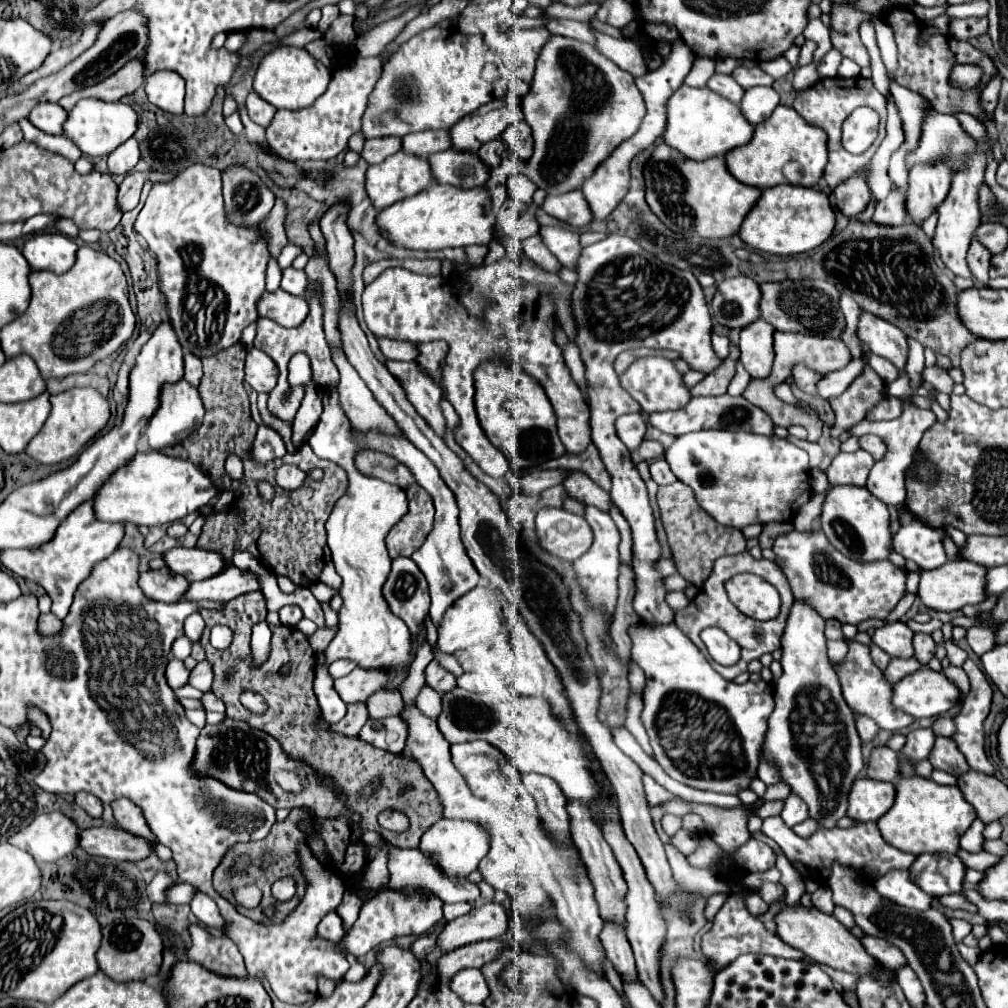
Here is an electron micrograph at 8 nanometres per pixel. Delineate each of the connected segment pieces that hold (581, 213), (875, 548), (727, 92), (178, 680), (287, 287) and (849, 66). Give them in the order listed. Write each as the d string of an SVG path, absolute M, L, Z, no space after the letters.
M570 191L564 195L548 195L542 209L554 219L568 223L572 227L578 227L578 229L590 225L594 219L582 191Z
M838 485L828 489L828 497L824 501L820 527L830 539L830 543L854 561L884 561L892 551L892 531L890 531L890 515L888 507L870 495L864 487L854 485Z
M714 73L706 83L714 93L730 99L732 103L740 103L744 97L744 87L740 87L730 75L718 75Z
M170 659L166 665L166 681L172 689L180 689L188 683L188 669L184 667L182 661Z
M288 267L282 271L282 283L280 287L292 295L298 295L302 297L304 295L304 287L306 287L306 275L294 267Z
M844 59L838 69L838 77L858 77L858 75L860 75L860 67L854 61Z

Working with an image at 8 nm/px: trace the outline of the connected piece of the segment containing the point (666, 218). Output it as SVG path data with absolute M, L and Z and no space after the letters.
M660 143L644 167L646 201L658 219L684 237L700 235L708 239L732 237L740 231L744 215L750 213L762 191L740 183L726 167L726 157L690 161L670 145Z

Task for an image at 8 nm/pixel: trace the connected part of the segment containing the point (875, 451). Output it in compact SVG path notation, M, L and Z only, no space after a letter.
M864 435L864 437L860 437L860 447L864 451L868 451L874 457L874 461L880 461L884 457L884 453L886 453L884 441L880 437L876 437L876 435Z

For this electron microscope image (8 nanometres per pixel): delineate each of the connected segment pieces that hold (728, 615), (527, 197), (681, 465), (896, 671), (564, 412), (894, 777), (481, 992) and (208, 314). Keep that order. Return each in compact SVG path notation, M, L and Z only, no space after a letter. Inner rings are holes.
M748 551L744 553L738 553L738 555L726 555L726 557L720 557L716 563L714 563L714 569L710 573L710 577L706 579L706 583L702 585L700 593L692 599L692 603L686 607L686 609L680 609L676 611L676 625L692 639L692 643L702 649L700 645L700 631L706 629L706 627L720 627L724 629L740 647L742 647L742 657L736 665L732 667L722 667L722 665L712 665L724 679L734 679L736 675L744 673L746 671L746 665L752 661L752 659L760 659L760 655L764 653L772 653L776 649L780 649L780 637L784 633L784 627L786 627L786 619L788 619L788 613L790 613L790 607L794 603L794 597L792 597L792 589L784 577L784 573L780 571L780 567L774 563L774 561L768 561L768 559L754 559ZM738 573L754 573L754 575L760 575L764 577L768 583L772 583L778 593L782 595L782 611L776 619L772 621L756 621L756 619L750 619L750 617L744 617L744 613L740 613L732 601L728 599L726 595L726 589L724 589L724 583L728 579L732 579L734 575Z
M516 173L508 179L508 197L512 201L530 203L534 191L536 191L536 185L528 177L524 177L522 173Z
M698 431L676 437L664 459L678 481L690 485L704 511L718 523L742 529L752 523L792 521L798 509L810 499L806 451L776 435Z
M910 657L910 659L892 659L890 661L890 667L886 667L884 673L886 673L886 679L888 681L896 683L902 677L910 675L912 671L916 671L916 669L920 669L920 663L914 657Z
M390 267L382 271L382 275L370 285L366 285L362 293L362 309L368 329L377 337L408 341L412 345L434 341L434 337L444 339L448 343L449 351L442 383L447 392L447 400L453 404L460 417L460 425L454 432L455 440L486 475L498 479L504 477L510 469L510 463L504 453L490 445L490 441L484 437L474 411L474 371L486 361L504 361L510 369L524 371L534 377L546 391L556 411L558 437L566 445L566 451L582 453L590 445L588 405L564 363L560 347L554 343L554 309L550 299L538 297L534 309L526 315L528 319L514 321L512 329L506 331L500 327L492 327L486 321L480 325L478 319L470 317L448 283L450 281L444 277L426 277L402 267Z
M878 747L870 755L870 763L866 769L866 775L870 779L878 781L898 781L898 753L888 747Z
M462 969L454 981L450 981L450 989L466 1003L484 1003L488 997L488 987L480 969Z
M190 165L170 183L156 183L138 213L134 231L144 237L150 253L156 255L156 273L160 293L166 297L168 319L178 335L178 341L184 351L194 353L196 357L210 357L228 349L230 345L240 343L244 327L258 319L258 297L262 297L264 275L268 263L268 241L264 231L246 229L232 225L224 213L222 189L220 189L220 171L208 165Z

